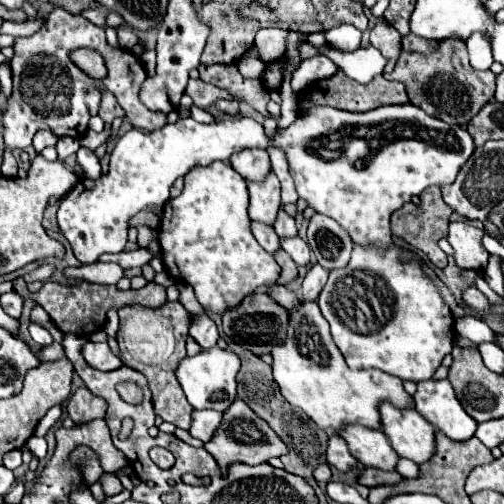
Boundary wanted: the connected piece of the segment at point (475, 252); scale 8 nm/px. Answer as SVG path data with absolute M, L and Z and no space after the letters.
M451 223L449 225L449 243L455 251L455 265L459 269L475 269L483 271L489 261L489 253L481 245L483 231L467 225L467 223Z

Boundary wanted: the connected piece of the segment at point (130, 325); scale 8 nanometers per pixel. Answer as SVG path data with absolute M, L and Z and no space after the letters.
M167 303L161 309L147 309L129 305L119 309L121 329L117 333L117 341L121 347L123 363L143 373L149 381L149 389L153 393L153 407L163 421L173 423L175 427L189 429L193 423L193 407L185 401L185 393L177 381L177 365L185 359L186 339L192 323L192 315L181 303Z

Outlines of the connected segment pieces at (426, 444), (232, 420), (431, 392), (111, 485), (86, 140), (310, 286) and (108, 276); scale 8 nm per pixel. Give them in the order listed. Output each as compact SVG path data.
M383 403L381 423L383 433L389 437L399 457L407 457L419 465L433 459L435 429L415 409L397 409Z
M237 399L227 413L223 413L223 425L219 427L219 433L205 445L205 449L219 461L221 471L225 473L225 467L229 463L241 461L247 465L259 465L269 461L271 457L281 457L287 453L285 443L275 435L275 431L259 417L255 415L241 399Z
M447 379L419 381L413 401L415 409L449 439L467 441L475 435L479 423L463 411Z
M103 473L99 481L101 481L101 487L103 487L103 491L105 491L105 495L107 495L107 497L117 495L117 493L123 489L121 481L119 481L113 473Z
M88 129L86 134L80 138L80 145L87 147L94 151L98 146L105 143L111 134L110 129L104 130L100 133L94 132L91 129Z
M313 265L307 277L303 279L303 299L305 301L317 301L323 285L327 283L329 273L321 265Z
M91 263L83 267L67 267L63 269L67 277L75 277L89 283L101 283L101 285L113 285L123 277L123 269L113 263Z

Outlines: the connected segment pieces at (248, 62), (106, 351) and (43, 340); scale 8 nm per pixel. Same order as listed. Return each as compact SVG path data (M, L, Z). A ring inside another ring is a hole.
M245 57L245 59L241 59L237 63L237 69L243 75L243 79L261 79L263 77L263 71L267 69L267 65L261 59Z
M87 341L87 345L83 345L83 357L85 361L89 361L93 369L99 369L99 371L113 371L123 365L121 359L111 353L107 343Z
M31 323L29 333L31 333L31 339L33 339L35 343L39 343L39 345L51 345L51 341L53 341L51 335L49 335L49 331L43 329L43 327L37 325L37 323Z

